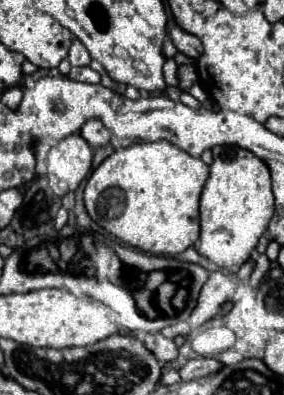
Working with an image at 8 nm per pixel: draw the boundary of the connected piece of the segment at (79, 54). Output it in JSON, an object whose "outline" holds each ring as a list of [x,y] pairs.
{"outline":[[[75,38],[73,40],[73,44],[71,44],[71,48],[69,48],[69,62],[71,62],[71,66],[89,66],[89,62],[91,62],[91,56],[89,56],[89,52],[87,52],[87,48]]]}

